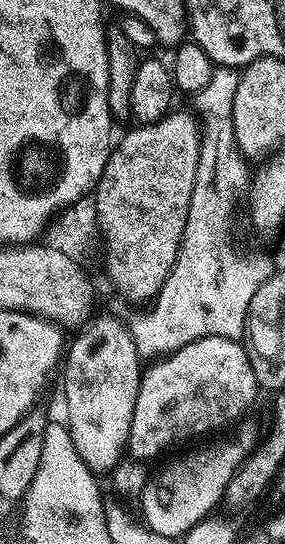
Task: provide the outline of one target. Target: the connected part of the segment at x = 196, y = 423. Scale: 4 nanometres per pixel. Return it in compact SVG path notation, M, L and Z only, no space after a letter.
M205 337L196 339L175 353L159 356L142 370L140 391L136 395L136 405L132 411L132 425L128 440L128 453L131 458L146 463L149 457L158 457L169 451L173 445L194 441L205 433L214 433L233 421L238 421L254 405L260 394L260 386L252 371L250 354L241 340L233 341L227 337Z

